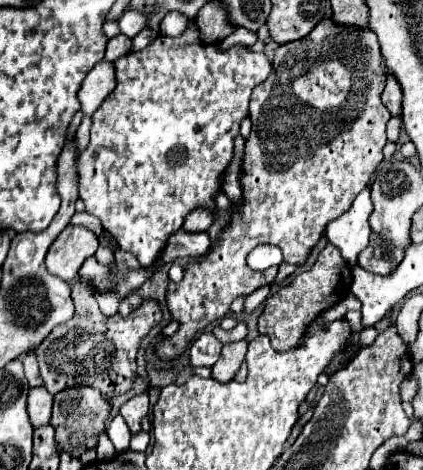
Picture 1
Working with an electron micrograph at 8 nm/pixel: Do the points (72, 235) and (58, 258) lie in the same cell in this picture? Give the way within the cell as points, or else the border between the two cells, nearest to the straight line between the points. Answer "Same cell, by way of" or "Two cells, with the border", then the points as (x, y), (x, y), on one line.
Same cell, by way of (67, 247)

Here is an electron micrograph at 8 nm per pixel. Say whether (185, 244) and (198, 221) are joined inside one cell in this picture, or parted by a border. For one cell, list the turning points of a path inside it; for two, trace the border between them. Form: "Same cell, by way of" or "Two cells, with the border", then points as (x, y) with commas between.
Two cells, with the border (182, 228), (184, 231), (187, 231), (187, 234), (198, 234), (201, 232), (208, 232)

